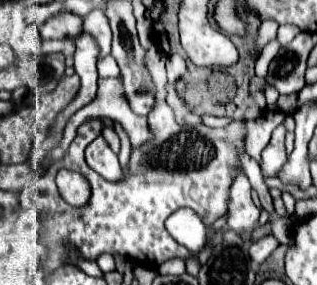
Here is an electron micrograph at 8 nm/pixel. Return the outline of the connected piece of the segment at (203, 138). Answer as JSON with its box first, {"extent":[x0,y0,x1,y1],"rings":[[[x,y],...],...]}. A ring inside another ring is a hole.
{"extent":[32,47,246,269],"rings":[[[152,47],[146,57],[148,69],[156,83],[156,107],[148,115],[148,127],[152,131],[152,139],[144,143],[144,147],[134,147],[128,159],[128,167],[124,169],[124,179],[120,183],[108,183],[100,179],[96,171],[92,171],[84,159],[84,149],[101,134],[104,123],[101,117],[89,119],[88,123],[76,129],[76,137],[70,143],[64,159],[52,163],[48,173],[42,179],[36,179],[32,185],[32,199],[42,203],[44,211],[48,213],[44,219],[44,241],[48,245],[48,269],[56,269],[62,265],[70,265],[68,247],[78,249],[82,259],[96,261],[98,255],[122,255],[126,261],[136,259],[138,265],[158,267],[168,259],[180,257],[188,259],[194,257],[190,249],[176,243],[170,233],[166,231],[166,219],[182,209],[188,207],[198,213],[208,229],[206,247],[214,235],[214,223],[226,213],[228,207],[228,191],[232,187],[232,179],[244,173],[240,155],[246,153],[244,139],[246,139],[246,121],[232,121],[226,127],[206,127],[206,125],[186,125],[178,123],[174,111],[166,105],[166,55]],[[58,169],[74,169],[86,175],[92,185],[92,197],[86,207],[72,207],[68,205],[58,189],[56,189],[56,173]]]}

